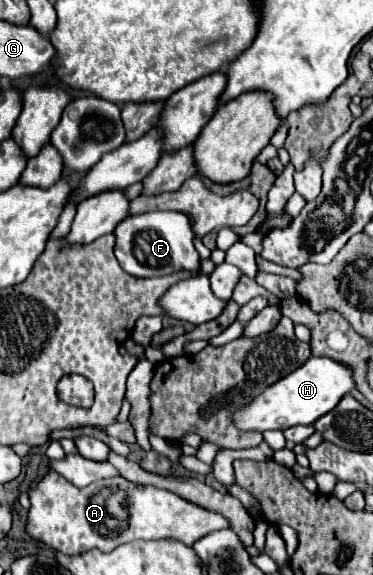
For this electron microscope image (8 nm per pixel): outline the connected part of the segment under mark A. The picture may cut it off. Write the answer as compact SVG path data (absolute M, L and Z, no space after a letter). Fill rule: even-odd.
M48 471L36 487L28 489L28 497L28 537L62 551L64 555L82 555L90 549L108 553L136 539L156 541L166 537L174 537L190 547L200 537L230 526L228 519L220 517L220 513L194 505L172 491L154 485L136 485L120 475L100 479L86 487L76 487L62 475Z

